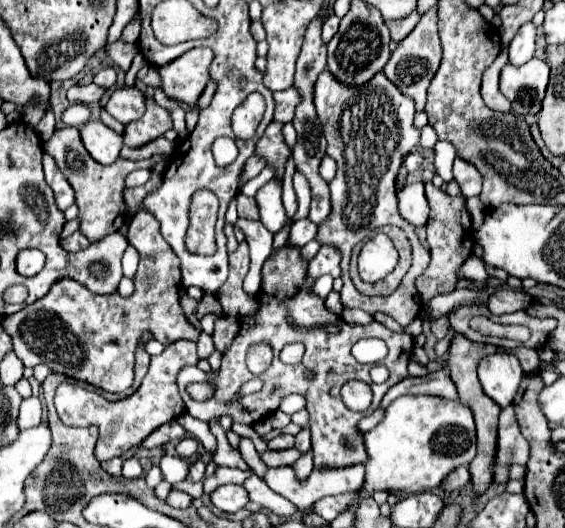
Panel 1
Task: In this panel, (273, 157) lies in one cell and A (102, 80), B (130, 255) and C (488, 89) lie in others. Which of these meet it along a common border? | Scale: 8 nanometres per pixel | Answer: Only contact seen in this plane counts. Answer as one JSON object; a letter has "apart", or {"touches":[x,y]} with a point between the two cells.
{"A":"apart","B":"apart","C":"apart"}

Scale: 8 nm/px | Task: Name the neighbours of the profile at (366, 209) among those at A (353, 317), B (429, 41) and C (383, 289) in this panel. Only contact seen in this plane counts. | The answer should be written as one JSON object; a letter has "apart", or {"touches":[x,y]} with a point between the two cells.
{"A":{"touches":[359,309]},"B":{"touches":[399,90]},"C":{"touches":[356,287]}}

